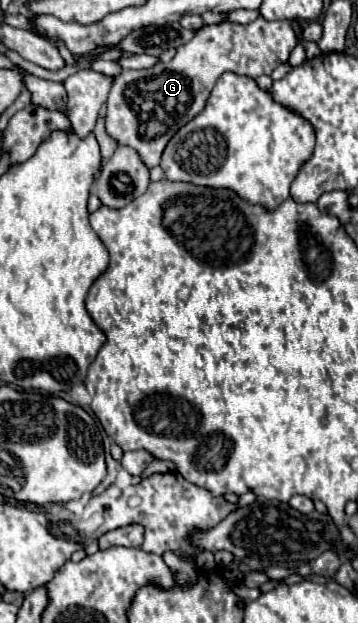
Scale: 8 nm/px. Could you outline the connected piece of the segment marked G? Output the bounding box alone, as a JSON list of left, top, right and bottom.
[106,16,296,168]

